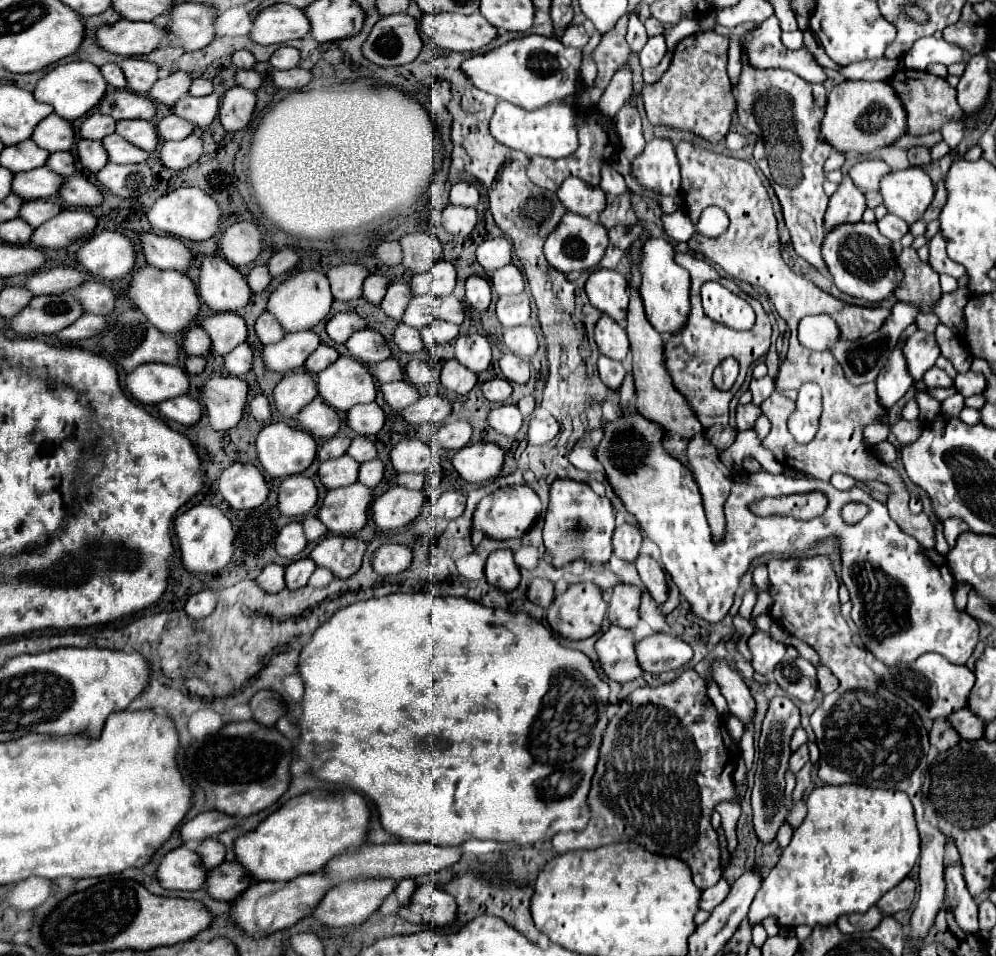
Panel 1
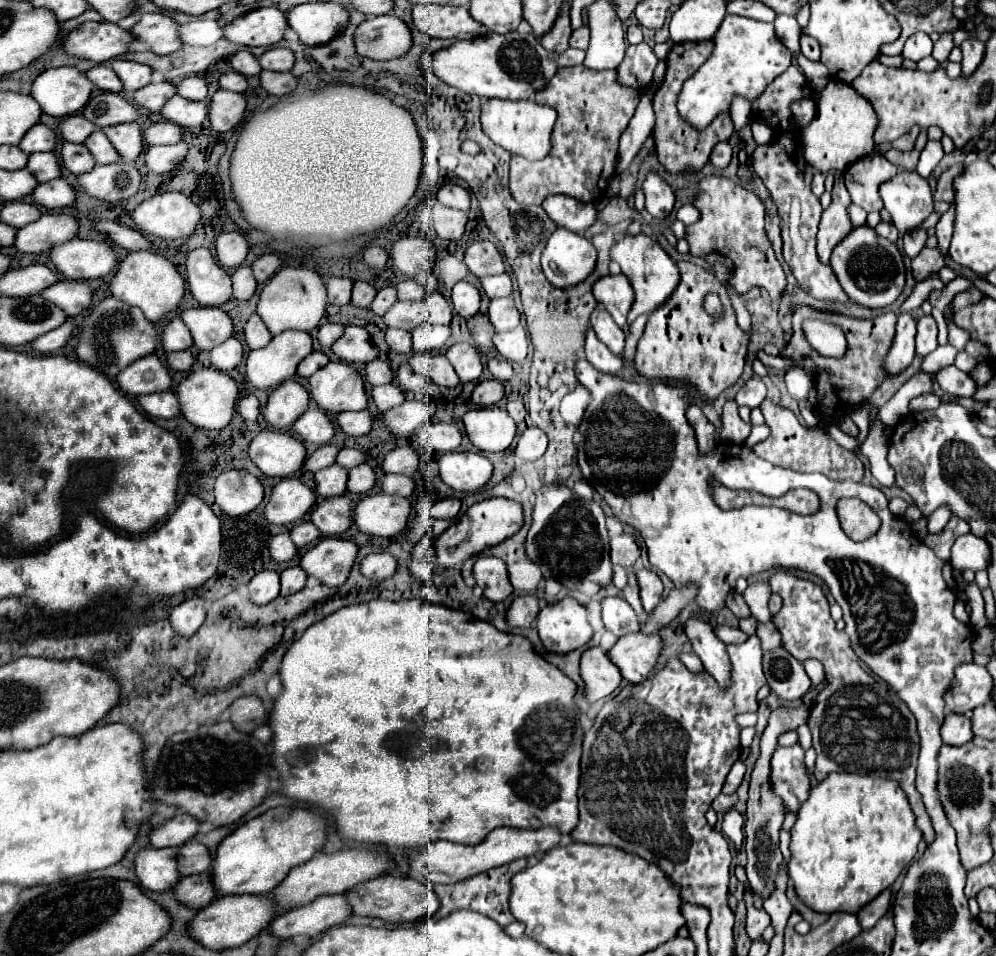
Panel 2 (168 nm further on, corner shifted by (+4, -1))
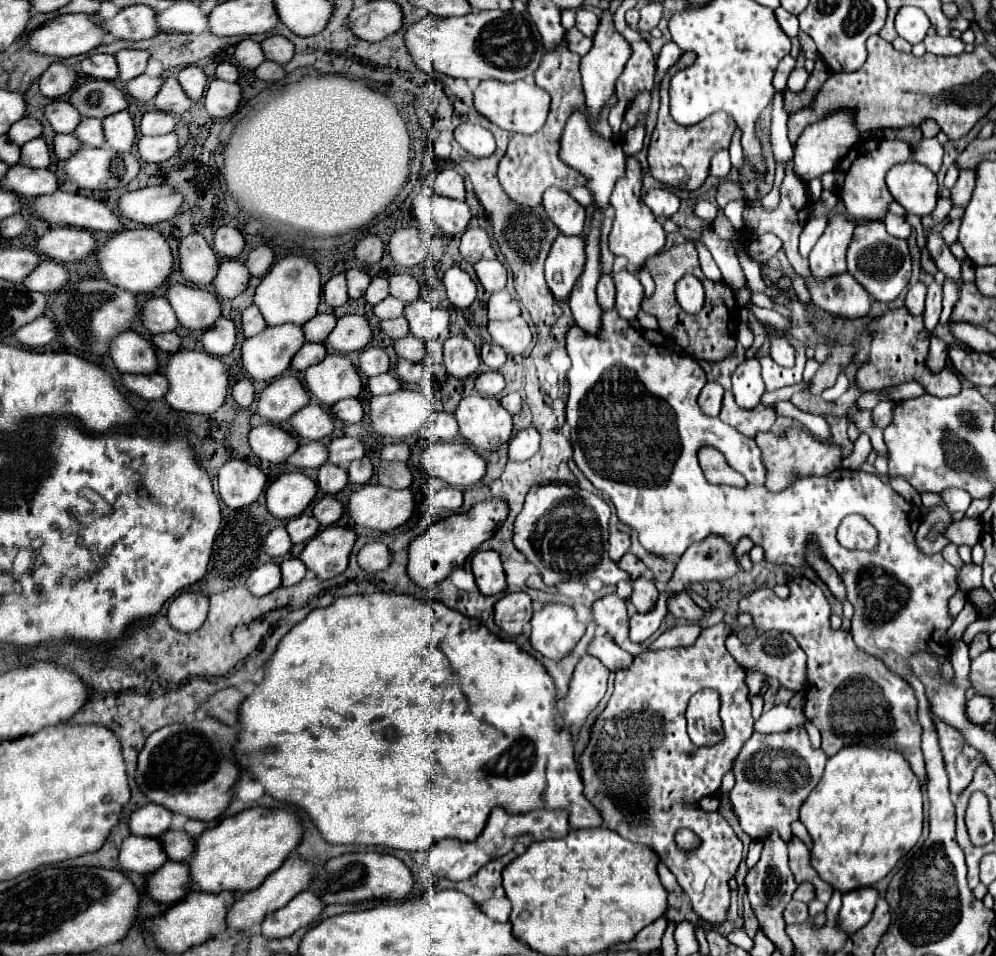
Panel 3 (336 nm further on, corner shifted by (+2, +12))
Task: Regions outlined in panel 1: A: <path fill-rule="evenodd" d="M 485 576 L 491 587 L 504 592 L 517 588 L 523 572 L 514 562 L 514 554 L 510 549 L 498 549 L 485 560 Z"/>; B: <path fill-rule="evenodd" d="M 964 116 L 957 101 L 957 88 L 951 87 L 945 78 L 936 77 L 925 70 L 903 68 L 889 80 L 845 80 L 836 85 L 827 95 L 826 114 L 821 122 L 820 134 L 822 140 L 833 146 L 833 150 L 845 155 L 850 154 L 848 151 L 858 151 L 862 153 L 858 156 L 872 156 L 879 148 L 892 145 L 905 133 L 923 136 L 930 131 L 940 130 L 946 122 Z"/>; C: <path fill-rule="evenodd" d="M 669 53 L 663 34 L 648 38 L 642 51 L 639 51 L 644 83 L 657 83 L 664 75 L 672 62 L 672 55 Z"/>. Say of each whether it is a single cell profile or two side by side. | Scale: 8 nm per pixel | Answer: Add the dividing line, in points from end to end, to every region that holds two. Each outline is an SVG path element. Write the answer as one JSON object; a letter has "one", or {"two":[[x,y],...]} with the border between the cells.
{"A":"one","B":{"two":[[889,80],[888,83],[901,100],[902,109],[906,114],[907,132]]},"C":{"two":[[667,51],[657,64],[643,68]]}}

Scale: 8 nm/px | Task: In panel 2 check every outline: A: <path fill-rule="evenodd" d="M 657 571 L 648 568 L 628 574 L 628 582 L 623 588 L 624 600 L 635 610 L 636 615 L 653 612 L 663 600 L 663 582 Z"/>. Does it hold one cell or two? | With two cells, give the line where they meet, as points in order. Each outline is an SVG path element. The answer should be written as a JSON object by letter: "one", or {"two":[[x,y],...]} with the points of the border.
{"A":{"two":[[635,574],[639,600],[644,611]]}}

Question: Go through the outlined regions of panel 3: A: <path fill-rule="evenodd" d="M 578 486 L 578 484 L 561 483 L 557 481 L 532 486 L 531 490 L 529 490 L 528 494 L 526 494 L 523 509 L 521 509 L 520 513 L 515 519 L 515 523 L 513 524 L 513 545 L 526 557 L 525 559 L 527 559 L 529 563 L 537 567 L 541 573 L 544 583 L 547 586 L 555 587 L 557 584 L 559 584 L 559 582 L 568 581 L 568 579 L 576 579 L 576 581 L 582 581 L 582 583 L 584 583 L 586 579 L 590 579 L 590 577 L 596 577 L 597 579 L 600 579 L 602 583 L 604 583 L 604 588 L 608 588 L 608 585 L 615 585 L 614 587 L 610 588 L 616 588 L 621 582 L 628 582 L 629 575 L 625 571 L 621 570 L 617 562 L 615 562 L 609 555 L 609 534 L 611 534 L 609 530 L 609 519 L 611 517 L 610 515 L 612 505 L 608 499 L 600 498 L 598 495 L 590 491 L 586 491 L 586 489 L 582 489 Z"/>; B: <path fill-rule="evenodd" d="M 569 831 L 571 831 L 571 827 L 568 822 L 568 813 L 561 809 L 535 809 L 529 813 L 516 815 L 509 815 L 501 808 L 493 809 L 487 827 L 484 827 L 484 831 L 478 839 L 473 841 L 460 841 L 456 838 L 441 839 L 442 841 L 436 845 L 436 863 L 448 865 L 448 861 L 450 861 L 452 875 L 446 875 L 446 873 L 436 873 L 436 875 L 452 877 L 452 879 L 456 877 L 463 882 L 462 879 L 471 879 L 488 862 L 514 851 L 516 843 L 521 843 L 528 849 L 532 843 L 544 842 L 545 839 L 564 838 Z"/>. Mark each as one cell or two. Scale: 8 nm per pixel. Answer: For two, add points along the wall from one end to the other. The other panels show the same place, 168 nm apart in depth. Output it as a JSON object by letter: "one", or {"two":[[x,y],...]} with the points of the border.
{"A":"one","B":"one"}

